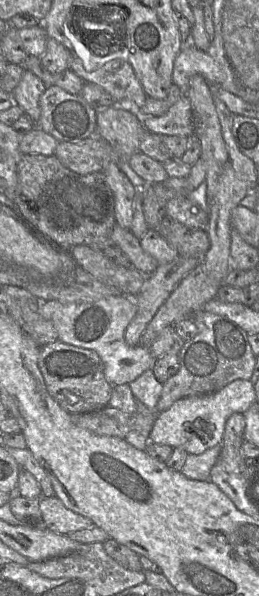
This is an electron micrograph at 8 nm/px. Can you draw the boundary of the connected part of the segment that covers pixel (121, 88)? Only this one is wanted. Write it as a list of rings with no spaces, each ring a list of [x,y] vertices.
[[[71,53],[70,70],[85,83],[93,83],[102,87],[119,106],[127,106],[131,110],[139,111],[148,97],[132,66],[123,58],[111,60],[96,70],[87,70],[84,61]]]

